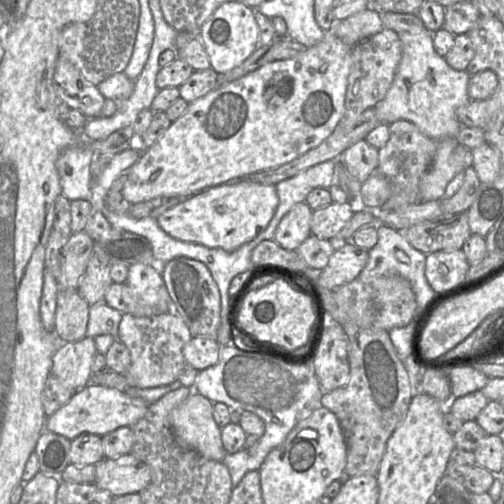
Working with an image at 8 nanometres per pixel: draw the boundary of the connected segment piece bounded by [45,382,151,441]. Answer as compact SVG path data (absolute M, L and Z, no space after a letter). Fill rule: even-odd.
M90 382L87 386L74 392L67 404L46 419L45 430L70 441L81 434L103 436L120 427L134 425L145 416L149 405L151 404L147 404L141 398L128 395L125 390Z

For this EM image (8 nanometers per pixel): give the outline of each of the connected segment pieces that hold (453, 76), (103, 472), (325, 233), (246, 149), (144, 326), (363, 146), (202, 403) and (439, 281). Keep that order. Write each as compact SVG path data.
M428 30L398 35L402 43L402 57L386 96L373 107L378 120L387 125L397 120L409 121L436 142L446 137L457 138L462 125L455 112L470 101L468 82L471 75L451 68L435 52L433 33Z
M132 454L115 459L104 458L95 466L94 484L113 497L141 492L152 477L150 466Z
M349 202L331 203L312 212L311 234L330 241L335 241L340 231L349 222L356 211L356 205Z
M325 32L318 44L307 48L297 57L269 62L238 80L218 86L204 97L190 103L184 114L172 122L167 131L151 147L144 150L138 161L128 168L123 198L130 204L137 204L164 196L190 197L208 188L242 180L251 174L279 167L317 147L333 133L343 117L353 47L343 43L332 32Z
M174 312L152 317L122 314L118 327L118 340L128 348L131 356L130 367L125 373L128 387L157 388L175 382L187 364L183 348L191 339L192 334L188 326Z
M365 139L359 140L341 154L348 172L361 184L378 168L378 150Z
M192 392L171 415L171 426L177 442L195 450L209 460L222 461L226 451L221 428L213 417L214 403L203 395Z
M462 249L426 254L425 276L437 292L446 292L465 281L470 264Z

